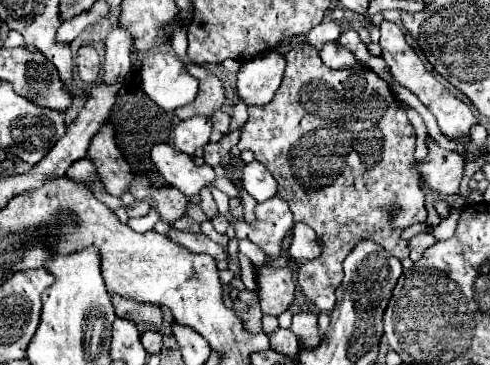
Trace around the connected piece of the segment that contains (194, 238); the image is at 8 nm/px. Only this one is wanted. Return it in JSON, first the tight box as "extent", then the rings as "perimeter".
{"extent":[167,227,227,259],"perimeter":[[[171,227],[167,237],[173,239],[175,243],[179,243],[181,247],[193,251],[193,253],[207,253],[207,255],[213,255],[215,259],[227,259],[227,253],[223,251],[223,247],[213,243],[203,233],[187,233],[187,231],[177,231],[177,229]]]}

